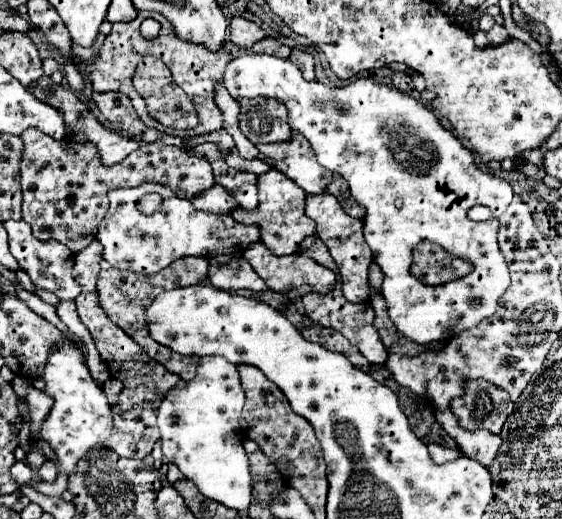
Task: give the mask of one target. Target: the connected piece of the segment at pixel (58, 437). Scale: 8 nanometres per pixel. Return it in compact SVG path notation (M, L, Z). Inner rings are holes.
M68 339L60 341L54 353L50 353L44 371L44 381L46 381L44 391L54 397L54 407L46 417L46 421L42 423L40 439L54 449L56 461L60 463L62 471L72 475L76 471L76 463L88 451L98 449L100 443L110 435L112 409L102 387L90 377L82 353L74 345L70 345Z

